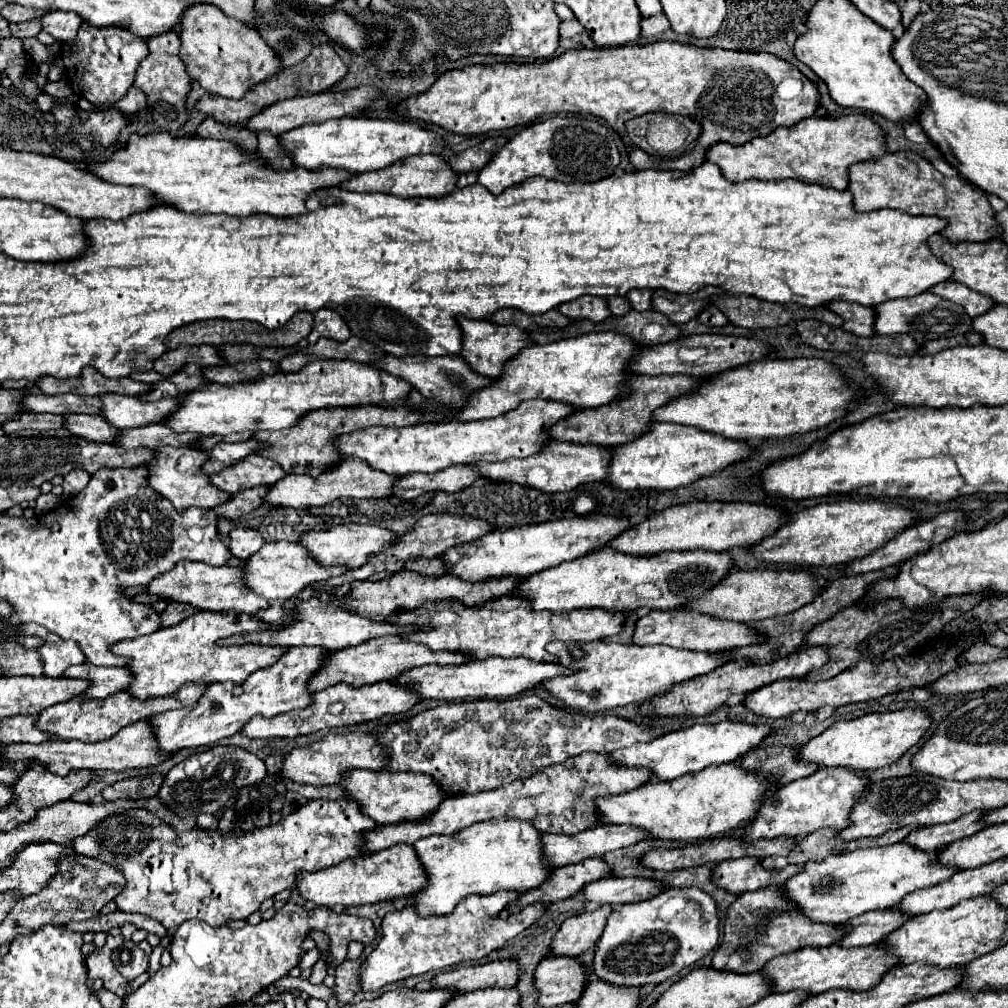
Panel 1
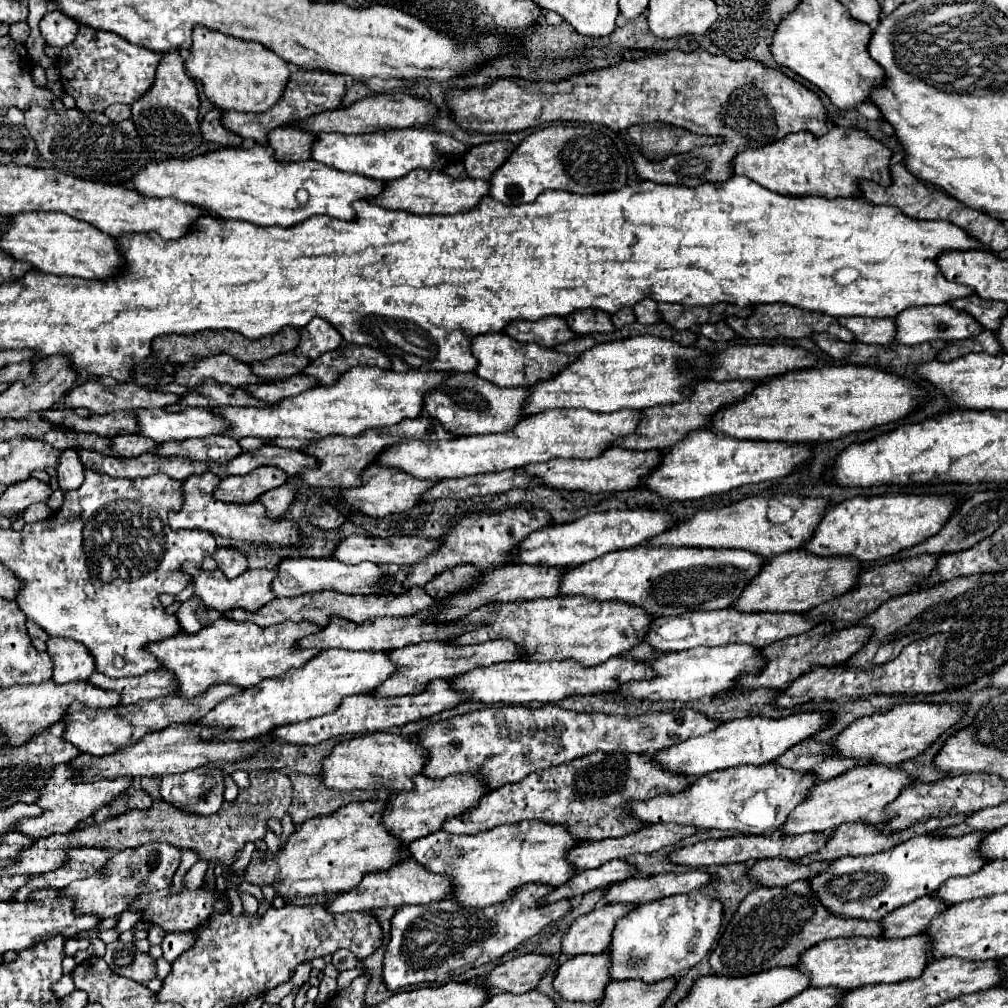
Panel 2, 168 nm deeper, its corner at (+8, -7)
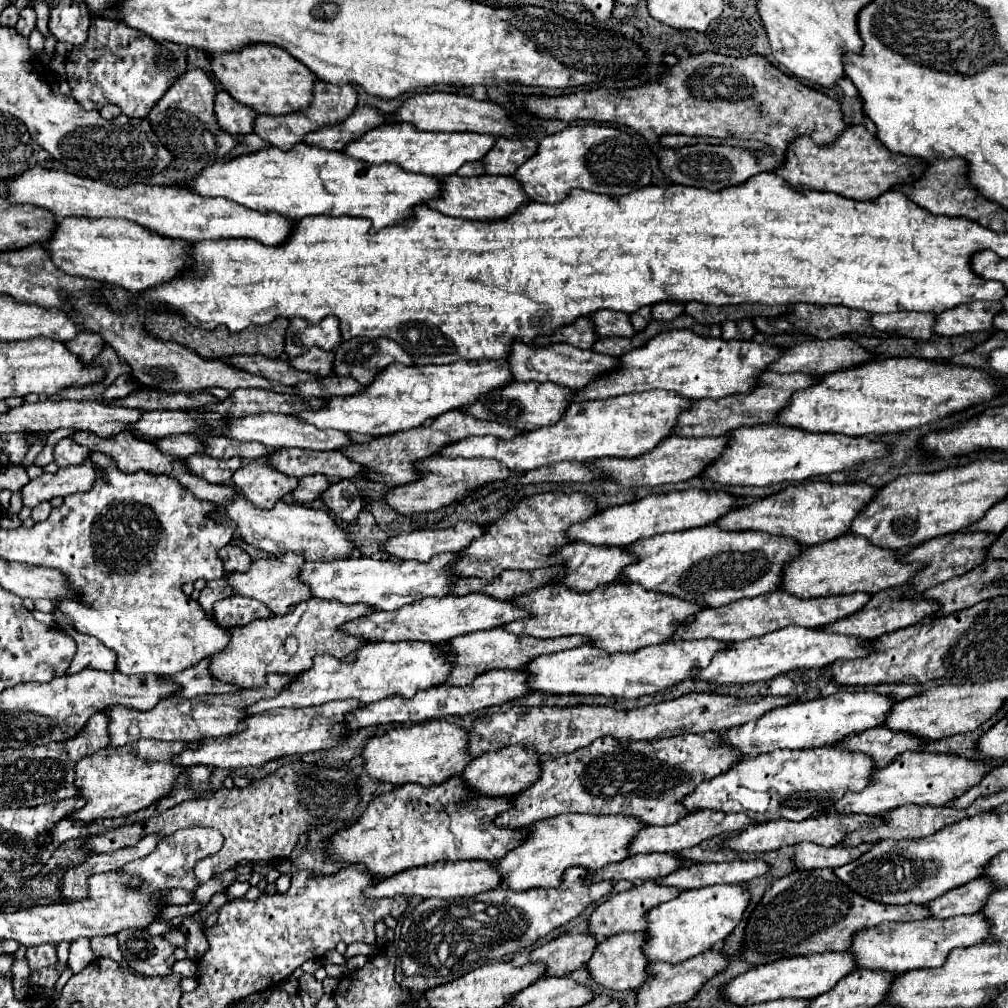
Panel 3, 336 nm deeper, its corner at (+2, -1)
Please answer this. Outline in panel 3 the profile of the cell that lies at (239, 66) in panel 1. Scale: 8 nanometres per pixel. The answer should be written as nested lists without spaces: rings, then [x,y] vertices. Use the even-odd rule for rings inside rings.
[[[247,46],[239,52],[229,52],[211,58],[211,70],[219,84],[241,104],[257,110],[257,114],[285,116],[299,110],[307,110],[313,102],[313,86],[317,76],[299,60],[289,56],[277,46]]]

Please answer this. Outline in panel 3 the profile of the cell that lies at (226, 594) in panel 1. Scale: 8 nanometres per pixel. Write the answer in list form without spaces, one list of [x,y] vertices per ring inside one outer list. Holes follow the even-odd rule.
[[[283,554],[279,558],[265,558],[265,560],[255,560],[251,568],[243,574],[235,572],[229,576],[229,586],[235,590],[235,594],[255,598],[263,604],[269,606],[269,610],[277,616],[291,612],[291,608],[303,600],[311,598],[311,592],[303,582],[299,582],[299,570],[303,568],[303,554]]]

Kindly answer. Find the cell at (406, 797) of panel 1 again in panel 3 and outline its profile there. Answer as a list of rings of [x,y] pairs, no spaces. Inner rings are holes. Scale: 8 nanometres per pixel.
[[[515,744],[515,746],[501,748],[497,752],[487,752],[487,754],[477,756],[463,770],[461,778],[465,780],[465,784],[471,790],[475,790],[479,794],[515,796],[515,794],[519,794],[519,790],[527,790],[527,786],[531,786],[531,782],[535,782],[535,778],[539,778],[539,766],[541,766],[539,756],[529,756],[529,752],[523,744]]]

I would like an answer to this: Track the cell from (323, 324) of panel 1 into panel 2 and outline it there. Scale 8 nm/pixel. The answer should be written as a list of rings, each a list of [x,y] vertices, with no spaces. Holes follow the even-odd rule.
[[[313,318],[299,332],[301,332],[301,342],[299,348],[295,348],[295,354],[307,356],[309,360],[321,356],[323,352],[339,348],[341,344],[341,334],[323,318]]]

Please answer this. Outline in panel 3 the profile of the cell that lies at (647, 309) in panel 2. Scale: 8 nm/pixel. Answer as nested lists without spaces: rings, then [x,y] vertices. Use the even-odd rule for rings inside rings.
[[[665,302],[653,306],[653,318],[655,320],[673,320],[685,312],[685,304],[681,302]]]

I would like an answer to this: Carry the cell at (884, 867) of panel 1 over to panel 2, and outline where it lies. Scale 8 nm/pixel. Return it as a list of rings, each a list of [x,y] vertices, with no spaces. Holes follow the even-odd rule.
[[[981,832],[961,838],[915,836],[891,850],[873,856],[839,858],[831,862],[827,870],[809,878],[809,884],[821,904],[833,916],[879,922],[891,910],[935,892],[945,880],[977,872],[985,864],[985,860],[977,856],[977,846],[983,836],[985,834]]]

